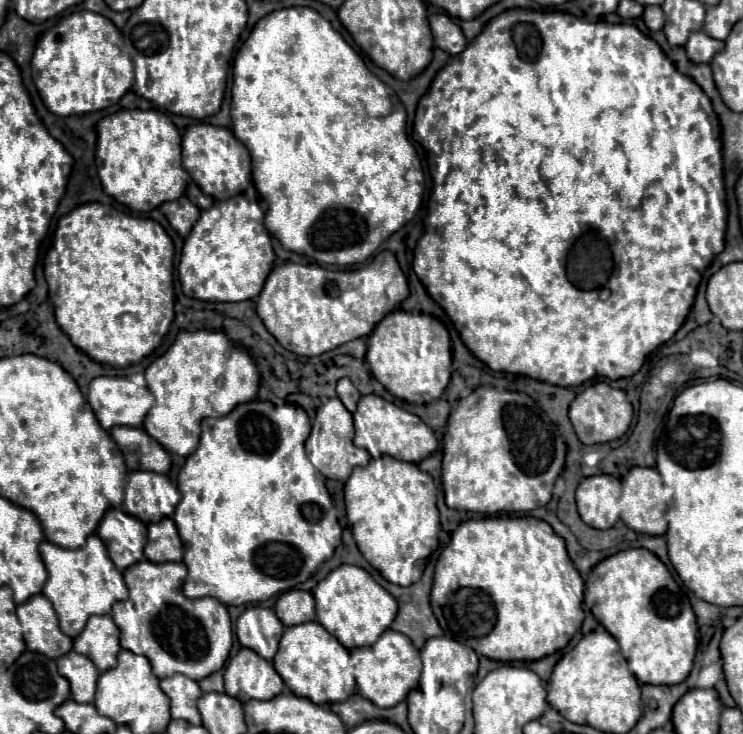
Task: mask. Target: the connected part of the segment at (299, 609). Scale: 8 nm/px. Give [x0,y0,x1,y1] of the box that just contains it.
[275,590,315,626]

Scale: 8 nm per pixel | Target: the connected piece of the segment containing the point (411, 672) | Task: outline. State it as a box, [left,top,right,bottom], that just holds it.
[349,630,421,708]

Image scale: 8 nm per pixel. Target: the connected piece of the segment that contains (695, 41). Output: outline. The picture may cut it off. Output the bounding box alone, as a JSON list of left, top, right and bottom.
[685,32,723,62]

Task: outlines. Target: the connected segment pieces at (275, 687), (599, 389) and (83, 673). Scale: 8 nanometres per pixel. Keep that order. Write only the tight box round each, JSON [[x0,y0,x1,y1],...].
[[225,648,283,702],[569,382,633,444],[57,652,99,702]]

